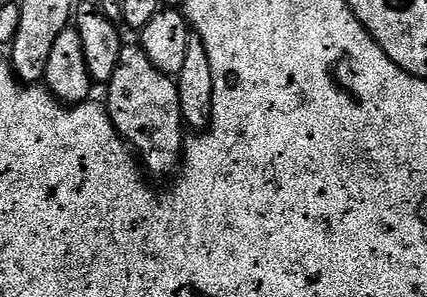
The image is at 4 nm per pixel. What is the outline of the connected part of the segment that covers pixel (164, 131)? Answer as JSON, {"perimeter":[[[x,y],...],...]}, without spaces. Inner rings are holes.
{"perimeter":[[[134,43],[120,51],[120,63],[116,63],[116,71],[112,71],[112,79],[105,89],[104,104],[112,123],[123,141],[136,150],[145,172],[151,178],[173,178],[182,164],[184,148],[184,122],[177,80],[169,73],[161,73],[152,59],[148,59],[141,44]]]}

